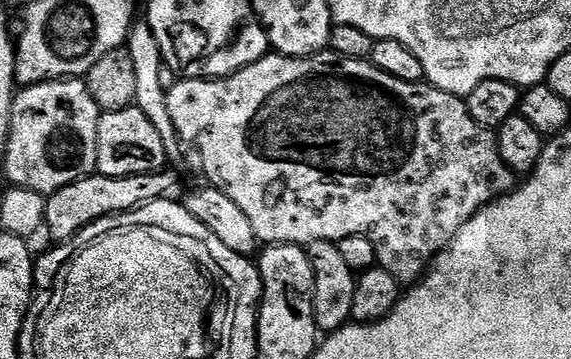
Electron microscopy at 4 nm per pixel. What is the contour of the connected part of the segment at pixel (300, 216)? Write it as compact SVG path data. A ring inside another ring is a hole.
M318 52L315 56L278 56L267 54L259 62L251 62L251 66L232 72L224 78L181 78L167 89L167 111L171 114L171 122L175 124L178 141L190 144L201 159L201 168L210 185L235 202L255 230L258 241L267 244L299 244L308 246L315 242L331 242L336 244L343 238L362 236L375 246L377 264L387 274L397 279L398 285L412 286L425 275L437 253L443 251L459 234L459 230L482 208L500 200L514 191L515 174L503 162L499 154L496 135L490 129L479 126L475 118L467 110L464 99L455 94L447 94L433 87L428 82L416 84L403 82L399 78L391 78L391 74L383 74L368 60L352 60L339 54Z

